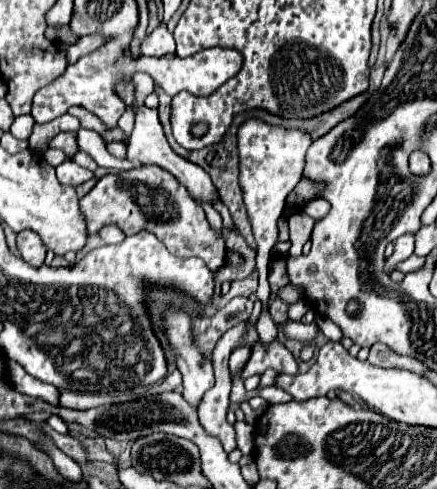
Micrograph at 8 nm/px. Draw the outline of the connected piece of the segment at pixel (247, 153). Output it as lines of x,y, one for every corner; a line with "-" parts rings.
249,117
237,129
237,149
239,149
239,185
243,191
243,201
253,227
257,243
257,273
259,289
257,297
262,301
262,311
257,321
259,341
273,341
277,338
278,328
272,321
266,306
269,301
269,253
277,243
277,219
285,209
285,199
293,187
301,181
305,169
305,155
313,143
311,135
303,129
285,129
281,125
269,125
257,117

